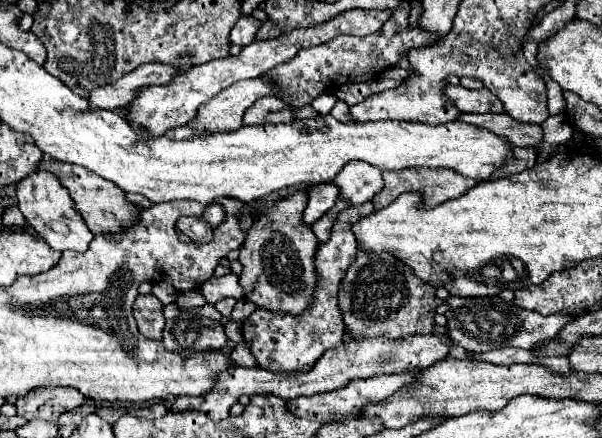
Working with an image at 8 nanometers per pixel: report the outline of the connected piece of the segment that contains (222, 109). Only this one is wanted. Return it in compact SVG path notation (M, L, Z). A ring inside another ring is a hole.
M255 78L255 80L241 80L235 86L229 86L227 90L221 90L215 98L207 100L205 104L199 106L195 118L191 122L187 122L185 126L179 126L175 130L169 130L165 136L169 140L187 140L187 138L201 138L201 136L211 136L211 134L227 134L233 130L239 130L243 126L243 114L245 110L259 98L275 94L273 84L263 80L263 78Z

